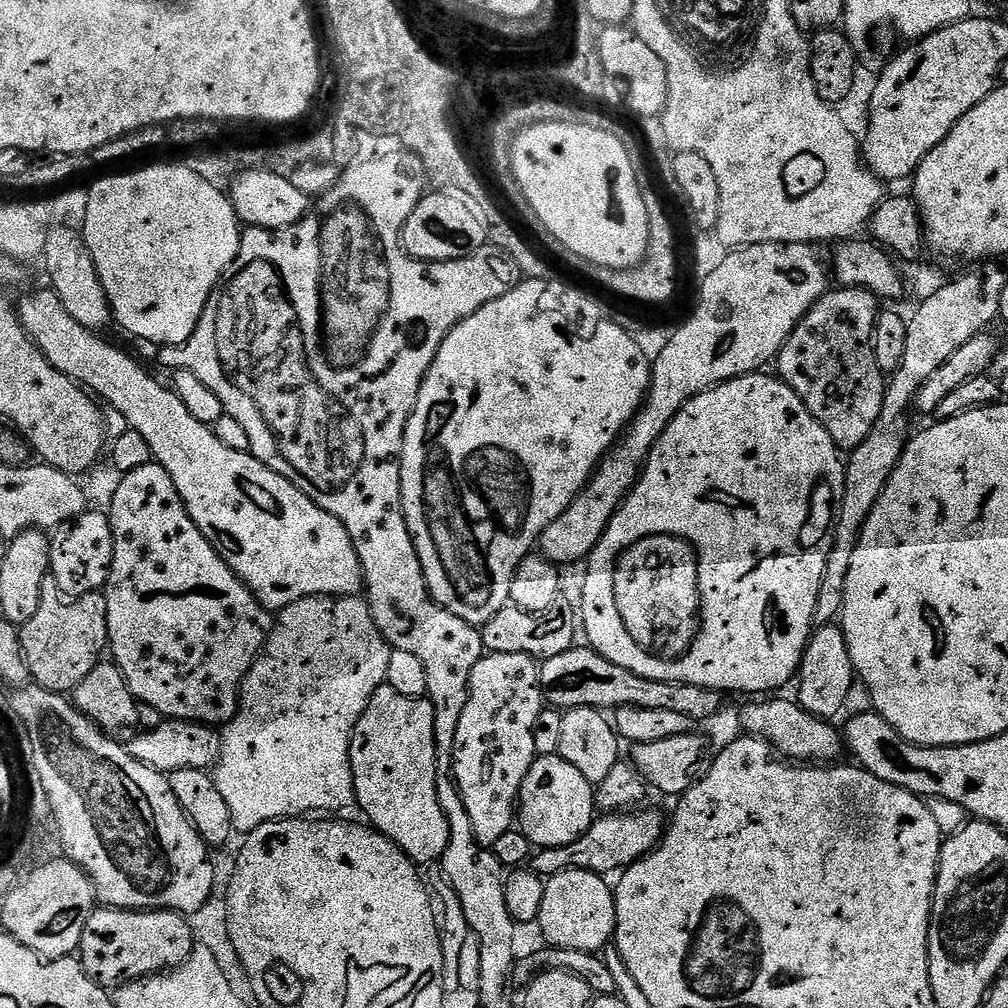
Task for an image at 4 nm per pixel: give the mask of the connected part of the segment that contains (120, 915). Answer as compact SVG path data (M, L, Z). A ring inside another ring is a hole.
M100 906L86 922L78 959L97 984L119 986L178 968L191 957L193 943L191 923L179 913Z

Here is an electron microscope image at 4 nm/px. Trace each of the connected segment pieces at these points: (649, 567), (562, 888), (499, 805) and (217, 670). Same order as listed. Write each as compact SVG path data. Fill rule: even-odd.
M758 371L758 372L754 372L754 373L752 373L752 375L750 375L750 376L739 376L739 377L738 377L738 378L734 378L734 379L733 379L733 380L728 380L728 381L726 381L726 383L725 383L725 384L718 384L718 385L716 385L716 387L714 387L714 388L710 388L710 389L708 389L708 391L707 391L707 392L704 392L704 393L703 393L703 394L702 394L702 395L701 395L701 396L696 396L696 397L694 397L694 398L693 398L693 400L689 400L689 401L688 401L688 403L687 403L687 404L685 404L685 405L684 405L684 407L683 407L683 408L681 408L681 409L680 409L680 411L679 411L679 412L677 412L677 413L676 413L676 416L675 416L675 418L673 418L673 420L672 420L672 421L670 421L670 422L669 422L669 423L668 423L668 425L667 425L667 426L666 426L666 430L665 430L665 431L664 431L664 432L662 432L662 433L661 433L661 434L660 434L660 436L659 436L659 437L658 437L658 438L657 438L657 439L656 439L656 445L655 445L655 446L653 446L653 448L652 448L652 451L651 451L651 452L649 452L649 453L648 453L648 458L647 458L647 461L646 461L646 463L645 463L645 464L644 464L644 465L643 465L643 468L642 468L642 471L641 471L641 473L640 473L640 475L639 475L639 477L638 477L638 479L637 479L637 481L636 481L636 483L635 483L635 485L634 485L634 487L633 487L633 489L632 489L632 491L631 491L631 492L629 492L629 493L628 493L628 495L627 495L627 497L626 497L626 499L625 499L625 500L624 500L624 501L623 501L623 503L621 503L621 505L620 505L620 508L619 508L619 510L618 510L618 511L617 511L617 512L616 512L616 513L615 513L615 514L614 514L614 518L613 518L613 519L612 519L612 521L610 521L610 523L608 523L608 529L607 529L607 530L605 530L605 532L604 532L604 536L603 536L603 538L601 538L601 539L600 539L600 541L599 541L599 542L598 542L598 546L594 546L594 550L593 550L593 551L592 551L592 552L591 552L591 553L590 553L590 554L589 554L589 555L588 555L588 559L587 559L587 561L586 561L586 567L588 567L588 573L586 573L586 574L585 574L585 576L584 576L584 597L582 597L582 598L581 598L581 600L580 600L580 612L581 612L581 614L582 614L582 615L584 615L584 632L585 632L585 634L586 634L586 635L588 635L588 640L589 640L589 641L588 641L588 640L587 640L587 643L588 643L588 644L589 644L589 645L590 645L590 647L591 647L591 649L592 649L592 651L593 651L593 652L596 652L596 653L598 653L598 655L600 655L600 656L601 656L601 657L602 657L602 658L606 658L606 659L607 659L607 660L609 660L609 661L610 661L610 662L614 662L614 666L622 666L622 670L626 670L626 671L627 671L627 672L633 672L633 673L634 673L634 674L635 674L635 675L636 675L636 676L641 676L641 677L642 677L642 678L646 678L646 679L647 679L647 680L657 680L657 681L658 681L658 682L678 682L678 683L679 683L679 684L693 684L693 685L694 685L694 686L698 686L698 687L699 687L699 688L706 688L706 689L709 689L709 690L711 690L711 691L713 691L713 692L715 692L715 693L717 693L717 694L723 694L723 692L764 692L764 693L760 693L760 694L768 694L768 693L771 693L771 692L768 692L768 691L770 691L770 690L771 690L771 688L780 688L780 687L782 687L782 686L783 686L783 684L784 684L784 683L786 683L786 682L787 682L787 680L788 680L788 679L790 679L790 678L791 678L791 676L792 676L792 679L793 679L793 677L795 677L795 676L796 676L796 675L797 675L797 672L798 672L798 669L799 669L799 667L800 667L800 659L801 659L801 658L802 658L802 657L804 657L804 650L805 650L805 648L807 648L807 647L808 647L808 641L809 641L809 640L811 640L811 639L812 639L812 634L813 634L813 631L814 631L814 625L815 625L815 624L816 624L816 623L817 623L817 620L818 620L818 617L817 617L817 615L816 615L816 607L817 607L817 606L818 606L818 598L819 598L819 597L820 597L820 591L821 591L821 590L822 590L822 582L823 582L823 581L824 581L824 575L825 575L825 574L826 574L826 562L827 562L827 561L828 561L828 555L829 555L829 554L830 554L830 550L831 550L831 549L832 549L832 537L833 537L833 535L834 535L834 525L835 525L835 523L836 523L836 521L837 521L837 519L838 519L838 505L839 505L839 502L840 502L840 499L842 499L842 498L843 498L843 496L844 496L844 469L845 469L845 467L846 467L846 464L845 464L845 461L844 461L844 460L843 460L843 459L842 459L842 452L841 452L841 449L839 449L839 448L837 448L837 446L836 446L836 443L835 443L835 442L834 442L834 441L833 441L833 440L832 440L832 439L831 439L831 438L830 438L830 434L829 434L829 433L828 433L828 432L827 432L827 431L826 431L826 430L825 430L825 429L824 429L824 428L823 428L823 426L821 426L821 424L820 424L820 423L818 423L818 422L817 422L817 421L816 421L816 419L815 419L815 418L814 418L814 417L813 417L813 416L812 416L812 415L811 415L811 414L810 414L810 410L809 410L809 409L808 409L808 407L806 407L806 405L804 405L804 403L803 403L803 402L802 402L802 398L798 398L798 394L797 394L797 393L796 393L796 391L794 391L794 389L793 389L793 388L791 388L791 387L790 387L790 385L789 385L789 384L787 384L787 383L786 383L786 382L785 382L785 380L782 380L782 379L780 379L780 377L779 377L779 375L776 375L776 374L772 374L772 376L764 376L764 375L768 375L768 374L765 374L765 373L764 373L764 372L763 372L763 371ZM656 608L664 608L664 609L662 609L662 610L661 610L661 612L660 612L660 620L656 620L656 621L654 621L654 622L653 622L653 624L652 624L652 615L654 615L654 614L655 614L655 612L656 612Z
M565 868L545 883L538 929L554 948L599 953L616 935L616 897L598 872Z
M488 652L478 666L474 666L470 674L466 710L462 710L462 722L458 722L452 775L470 814L476 839L485 846L495 846L502 834L513 831L518 816L520 787L538 758L534 750L534 730L545 707L544 692L540 689L540 664L536 657Z
M149 462L146 466L138 466L138 470L130 470L123 473L121 485L118 486L117 494L114 495L111 507L106 515L112 523L114 534L114 558L112 569L108 575L106 585L106 610L108 611L108 642L110 656L117 668L122 670L126 682L130 686L132 695L139 703L146 706L154 706L154 710L161 712L169 720L193 720L195 724L207 724L209 726L223 726L236 716L236 709L240 706L240 685L243 684L246 674L251 670L253 662L263 653L269 635L274 627L274 620L269 609L265 608L256 596L242 581L226 566L226 562L214 550L214 546L194 526L170 474L162 465Z

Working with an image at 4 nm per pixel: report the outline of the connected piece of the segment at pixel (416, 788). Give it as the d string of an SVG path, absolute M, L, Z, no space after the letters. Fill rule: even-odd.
M387 684L370 698L362 718L352 735L350 746L352 777L358 808L368 815L367 823L387 840L393 840L417 866L439 861L450 842L450 826L438 798L436 777L436 735L434 734L434 706L431 700L406 698Z

